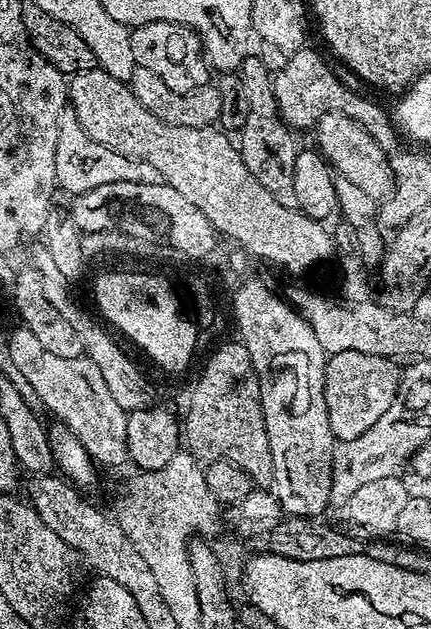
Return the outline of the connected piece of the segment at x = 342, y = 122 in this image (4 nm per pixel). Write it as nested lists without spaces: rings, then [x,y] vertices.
[[[325,113],[313,128],[315,139],[319,142],[317,151],[342,178],[353,181],[365,193],[380,200],[393,186],[389,156],[372,141],[355,121],[341,113]]]

